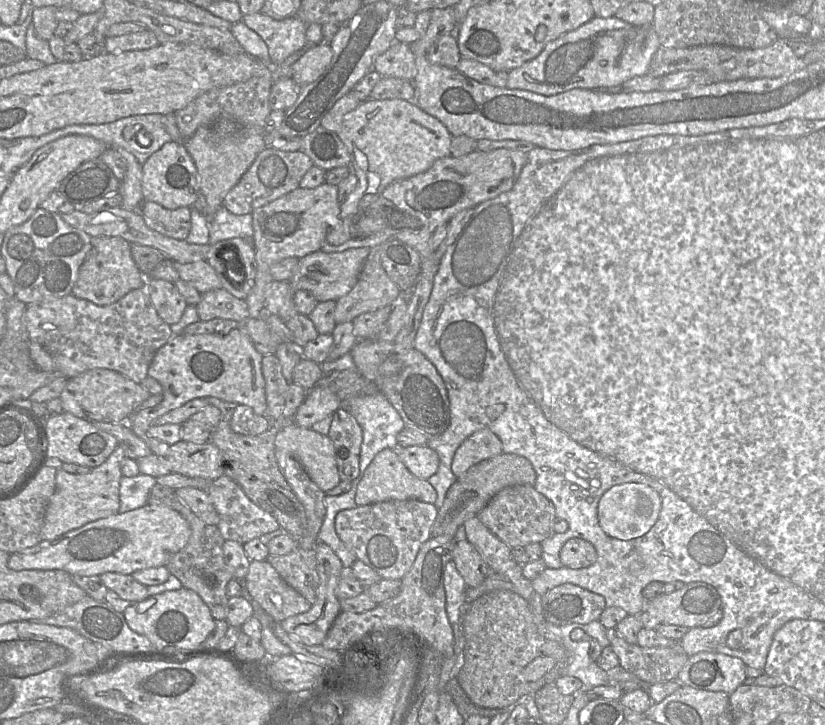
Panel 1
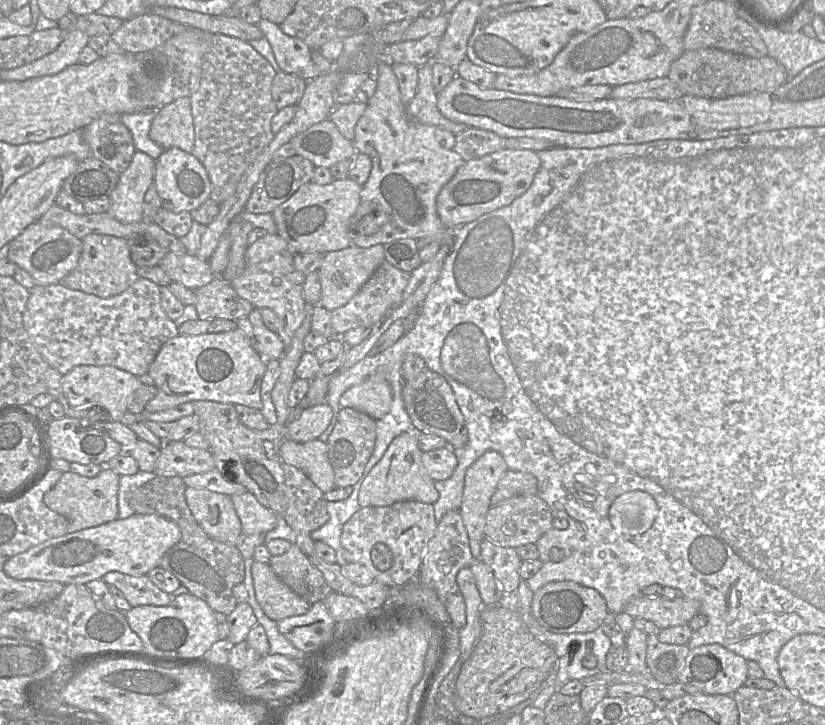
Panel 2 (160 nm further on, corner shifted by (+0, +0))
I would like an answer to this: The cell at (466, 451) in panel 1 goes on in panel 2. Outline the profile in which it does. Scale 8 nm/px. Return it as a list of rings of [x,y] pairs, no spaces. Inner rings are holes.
[[[493,450],[485,452],[467,469],[459,512],[469,540],[481,541],[484,538],[491,497],[507,471],[502,455]]]

